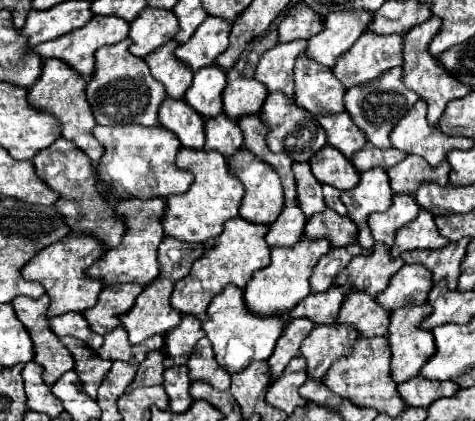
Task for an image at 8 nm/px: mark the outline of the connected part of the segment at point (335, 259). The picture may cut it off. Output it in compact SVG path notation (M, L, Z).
M350 244L350 246L344 246L344 248L330 248L330 252L320 258L320 262L316 264L316 268L310 276L310 292L312 294L326 292L332 286L334 278L358 254L364 254L364 250L358 244Z

